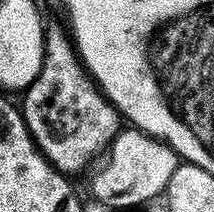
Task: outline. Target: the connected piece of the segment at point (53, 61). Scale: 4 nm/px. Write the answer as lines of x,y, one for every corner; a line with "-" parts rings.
46,26
43,65
39,77
25,88
23,98
19,110
35,145
44,159
66,177
74,177
93,158
96,160
123,127
121,112
111,105
81,64
77,48
64,26

